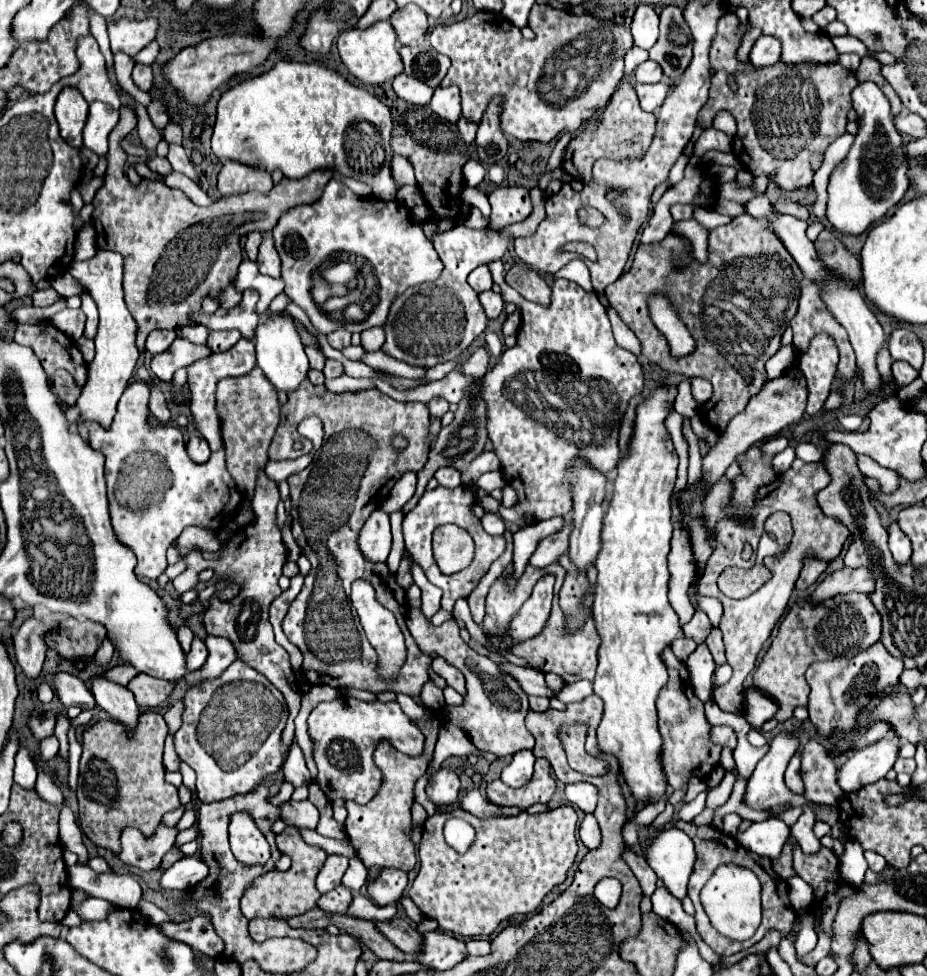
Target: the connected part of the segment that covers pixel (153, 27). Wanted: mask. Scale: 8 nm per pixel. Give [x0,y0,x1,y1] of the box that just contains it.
[108,18,158,56]

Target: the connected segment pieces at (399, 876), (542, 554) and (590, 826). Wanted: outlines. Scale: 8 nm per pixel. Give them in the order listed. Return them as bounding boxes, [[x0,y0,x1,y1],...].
[[368,870,408,906],[530,514,574,568],[580,814,602,850]]

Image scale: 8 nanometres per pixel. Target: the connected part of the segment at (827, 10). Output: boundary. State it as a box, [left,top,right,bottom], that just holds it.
[812,6,836,30]

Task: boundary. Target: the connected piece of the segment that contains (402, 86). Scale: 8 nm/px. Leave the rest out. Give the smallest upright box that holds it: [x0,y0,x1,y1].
[392,74,434,106]

